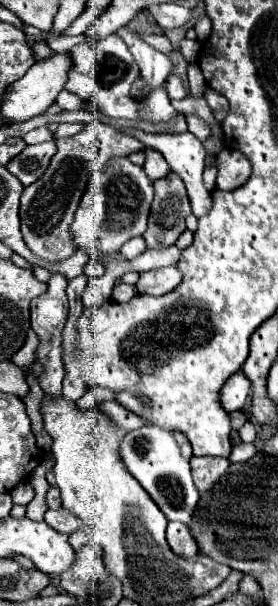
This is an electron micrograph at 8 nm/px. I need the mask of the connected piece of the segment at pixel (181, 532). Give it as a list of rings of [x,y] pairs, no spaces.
[[[170,522],[170,524],[168,524],[166,538],[168,538],[170,548],[172,548],[178,556],[192,558],[192,556],[198,554],[198,544],[196,544],[196,540],[194,540],[194,536],[190,534],[190,530],[188,530],[186,524],[182,524],[182,522]]]

